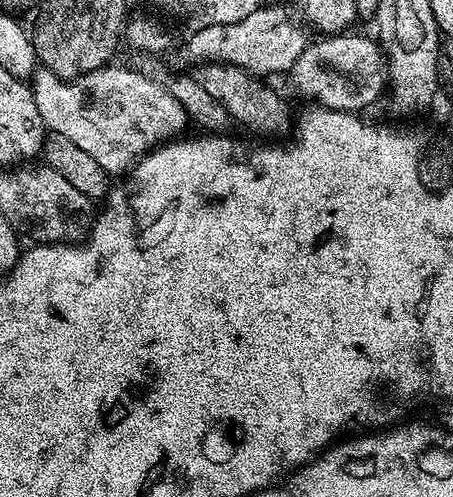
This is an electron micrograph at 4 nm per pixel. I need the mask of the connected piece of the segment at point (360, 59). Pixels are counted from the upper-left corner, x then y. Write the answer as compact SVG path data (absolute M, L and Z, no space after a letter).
M351 33L325 34L320 40L309 42L308 47L294 61L290 77L300 95L305 95L313 104L329 107L335 111L363 112L363 107L368 107L380 93L386 89L386 60L384 52L380 50L380 44L371 34L350 35Z

